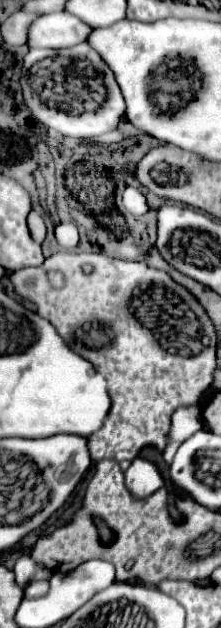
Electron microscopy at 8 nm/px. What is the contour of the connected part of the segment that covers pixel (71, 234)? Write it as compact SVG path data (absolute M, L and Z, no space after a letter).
M59 223L55 227L55 239L61 247L65 249L75 249L77 247L77 241L79 241L79 233L77 229L73 227L73 223Z

